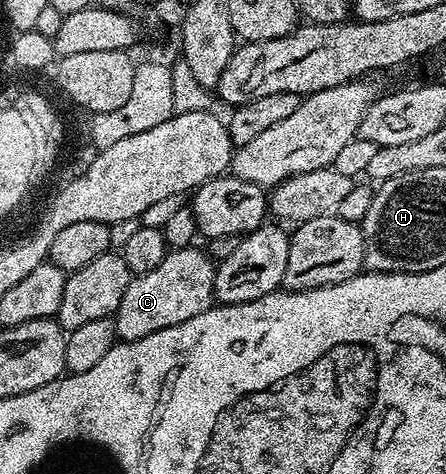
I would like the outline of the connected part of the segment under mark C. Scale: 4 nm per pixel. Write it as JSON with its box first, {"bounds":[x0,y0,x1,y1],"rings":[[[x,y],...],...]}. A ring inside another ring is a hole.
{"bounds":[114,247,217,340],"rings":[[[202,247],[172,248],[154,270],[140,276],[132,275],[121,306],[114,314],[115,335],[119,340],[145,338],[145,334],[157,334],[169,326],[189,322],[215,300],[215,270],[217,264]]]}

